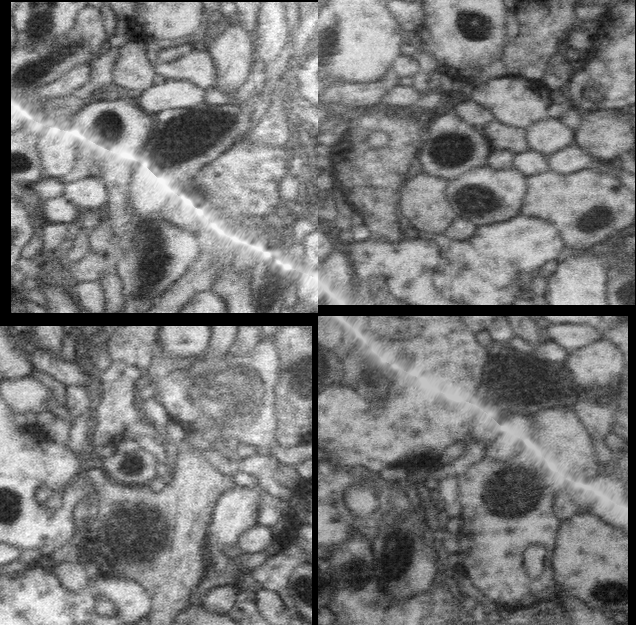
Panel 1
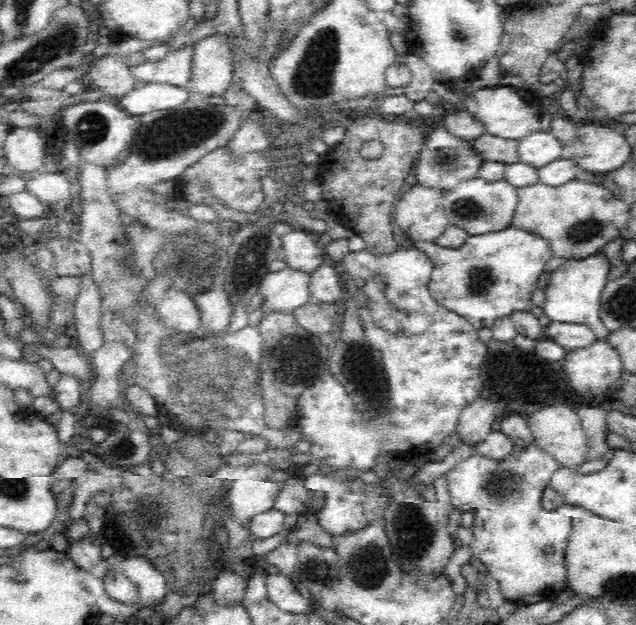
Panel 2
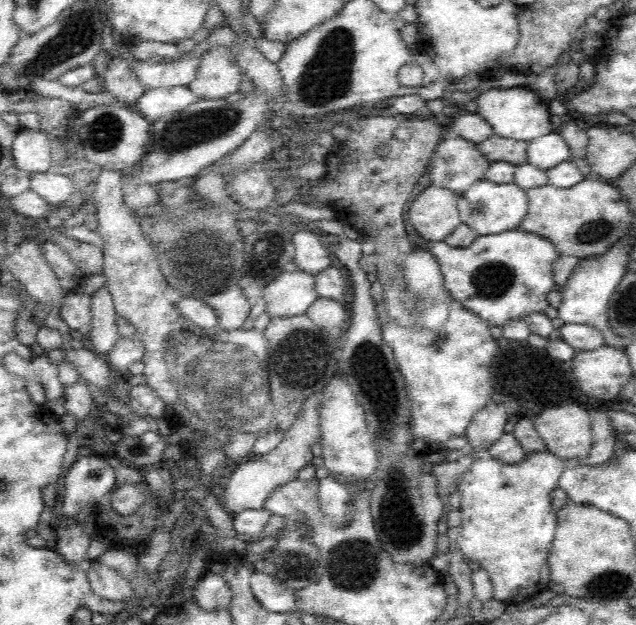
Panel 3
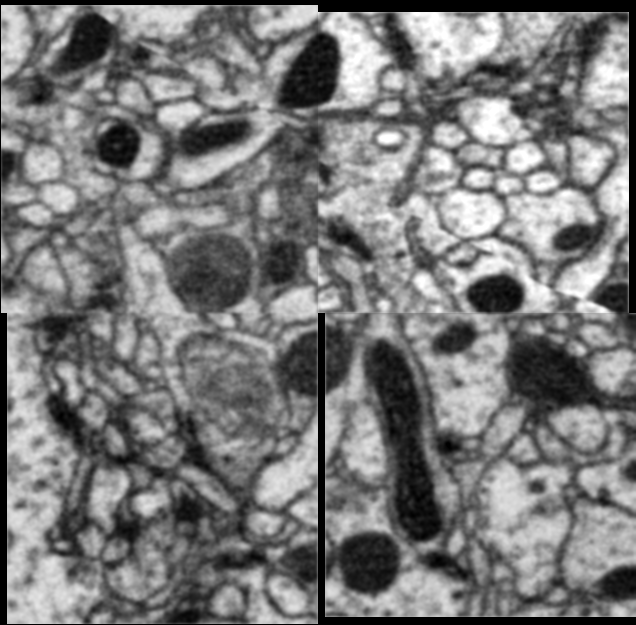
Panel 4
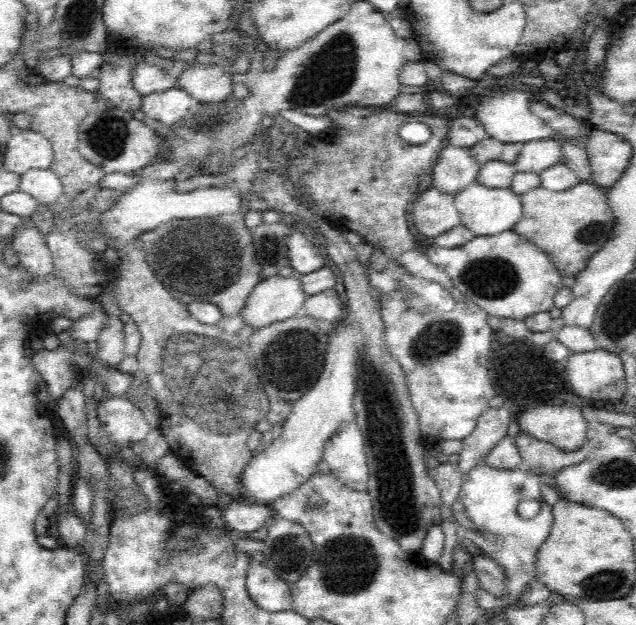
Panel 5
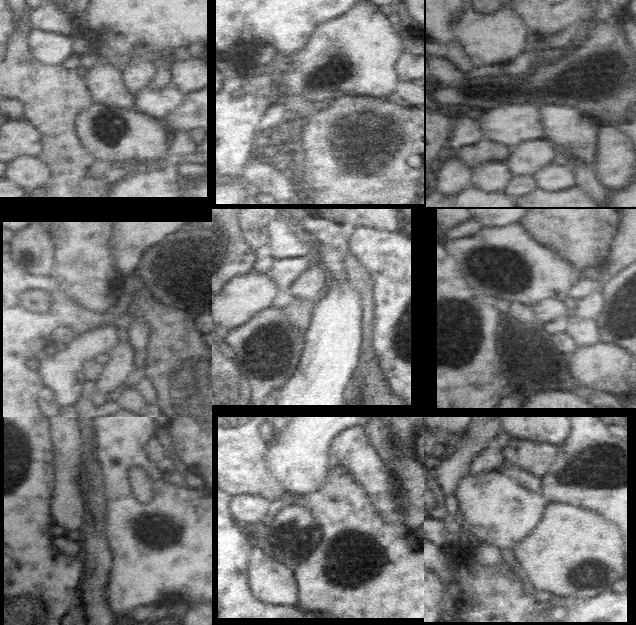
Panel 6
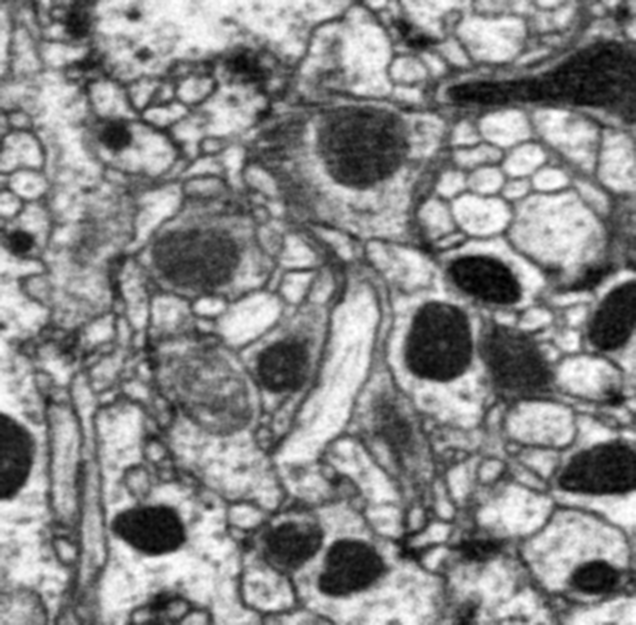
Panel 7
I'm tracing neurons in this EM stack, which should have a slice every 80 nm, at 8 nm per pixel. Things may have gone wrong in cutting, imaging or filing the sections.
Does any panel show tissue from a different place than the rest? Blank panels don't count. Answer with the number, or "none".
none

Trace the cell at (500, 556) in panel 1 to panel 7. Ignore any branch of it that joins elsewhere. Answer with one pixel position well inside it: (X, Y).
(508, 512)

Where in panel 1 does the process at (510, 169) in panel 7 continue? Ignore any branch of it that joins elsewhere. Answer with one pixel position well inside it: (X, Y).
(549, 135)

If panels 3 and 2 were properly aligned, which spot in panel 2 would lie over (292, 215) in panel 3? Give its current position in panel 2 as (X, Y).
(280, 215)

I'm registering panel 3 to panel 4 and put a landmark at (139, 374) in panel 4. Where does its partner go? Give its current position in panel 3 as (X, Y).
(121, 370)

